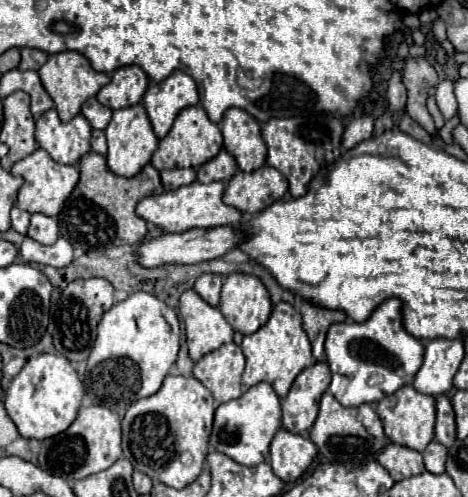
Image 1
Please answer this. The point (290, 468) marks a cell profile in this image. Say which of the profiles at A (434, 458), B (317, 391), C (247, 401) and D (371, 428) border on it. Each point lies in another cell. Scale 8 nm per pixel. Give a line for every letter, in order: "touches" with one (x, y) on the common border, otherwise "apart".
A: apart
B: touches (294, 433)
C: touches (270, 444)
D: touches (314, 443)

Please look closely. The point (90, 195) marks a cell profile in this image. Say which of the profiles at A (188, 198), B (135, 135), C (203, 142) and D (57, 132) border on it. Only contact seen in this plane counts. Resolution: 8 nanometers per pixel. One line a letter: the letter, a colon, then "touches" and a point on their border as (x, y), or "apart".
A: touches (140, 200)
B: touches (122, 175)
C: touches (154, 166)
D: touches (82, 157)

